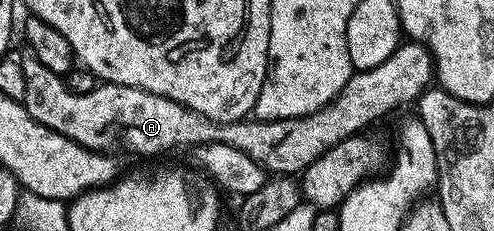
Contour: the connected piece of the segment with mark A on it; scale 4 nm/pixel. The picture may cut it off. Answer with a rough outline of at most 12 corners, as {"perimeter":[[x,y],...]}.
{"perimeter":[[426,45],[307,116],[219,124],[142,88],[74,94],[23,55],[36,122],[86,148],[227,144],[301,174],[431,87]]}

